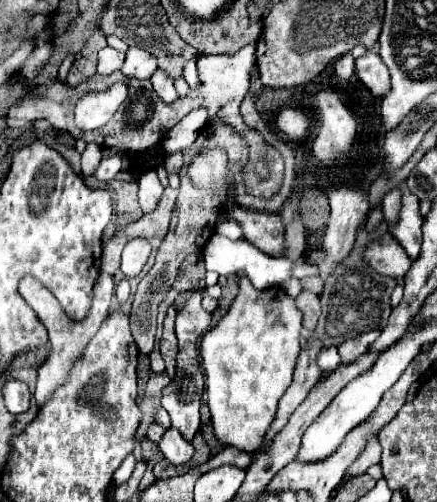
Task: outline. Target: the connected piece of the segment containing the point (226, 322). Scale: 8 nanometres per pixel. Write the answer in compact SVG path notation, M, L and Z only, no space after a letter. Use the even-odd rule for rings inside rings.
M239 279L239 293L223 319L209 329L199 345L207 385L207 405L217 439L253 453L275 417L277 401L291 385L295 361L301 351L299 335L303 313L283 287L257 291L249 279Z

